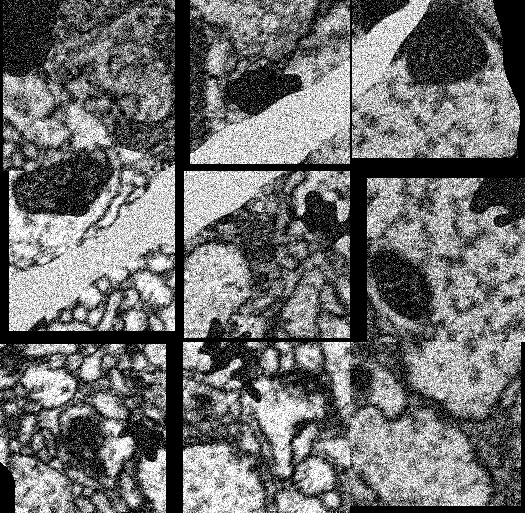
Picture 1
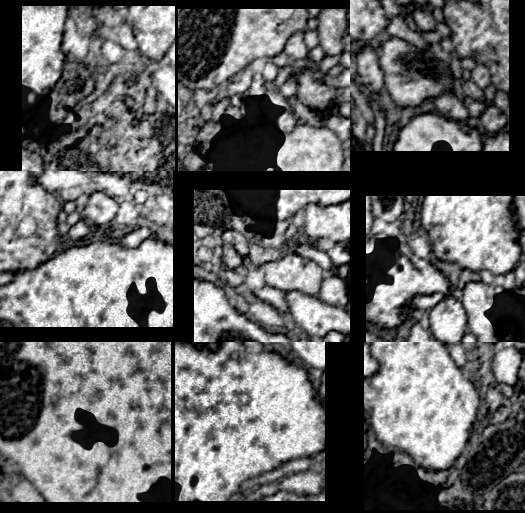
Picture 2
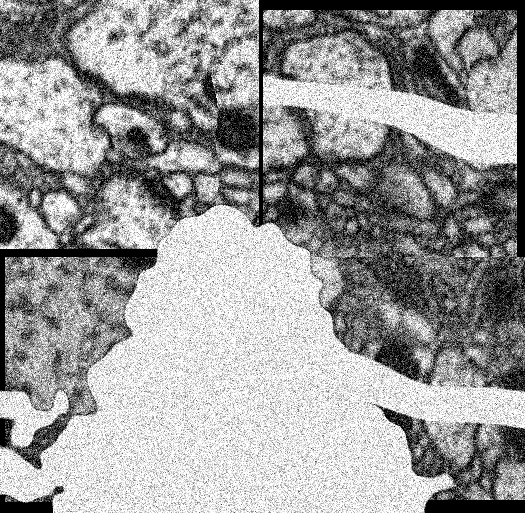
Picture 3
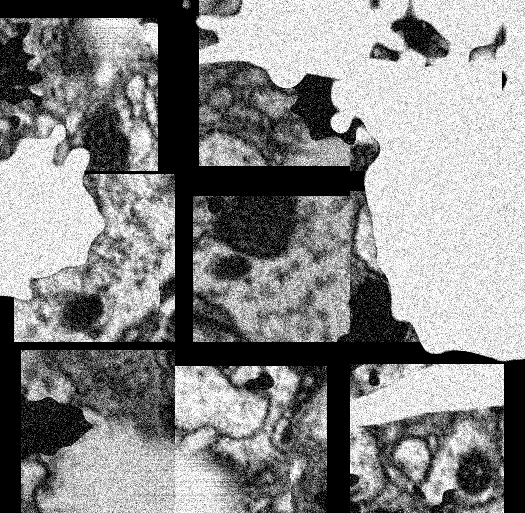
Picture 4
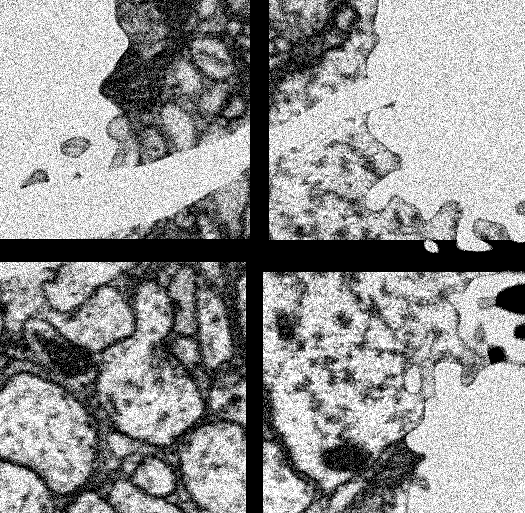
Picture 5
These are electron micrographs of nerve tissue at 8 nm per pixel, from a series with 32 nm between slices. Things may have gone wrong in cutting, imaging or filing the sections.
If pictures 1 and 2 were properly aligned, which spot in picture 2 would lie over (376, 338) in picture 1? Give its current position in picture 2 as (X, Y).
(295, 339)

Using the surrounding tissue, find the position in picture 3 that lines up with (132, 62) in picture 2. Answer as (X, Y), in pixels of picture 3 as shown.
(463, 333)

